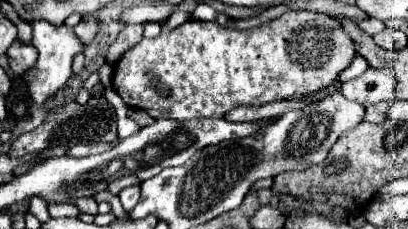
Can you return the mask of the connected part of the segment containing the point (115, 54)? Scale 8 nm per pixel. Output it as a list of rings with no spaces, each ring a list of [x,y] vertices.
[[[127,25],[119,33],[117,41],[109,47],[109,51],[107,51],[107,63],[115,63],[125,51],[129,51],[133,45],[137,45],[141,41],[141,37],[143,37],[143,25]]]

